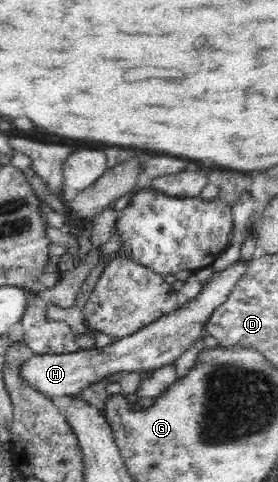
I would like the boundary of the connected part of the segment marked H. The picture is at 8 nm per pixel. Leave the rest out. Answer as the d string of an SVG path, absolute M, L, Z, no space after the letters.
M236 261L229 268L213 273L211 279L203 284L203 289L189 302L181 302L175 312L161 316L149 326L137 330L131 336L117 339L104 348L79 350L70 354L34 355L23 367L18 369L25 382L36 388L41 394L53 399L56 396L75 396L81 394L87 386L101 380L120 377L122 374L149 374L161 367L174 365L180 356L189 350L197 338L204 335L204 329L210 317L235 289L237 281L247 272L249 261Z

